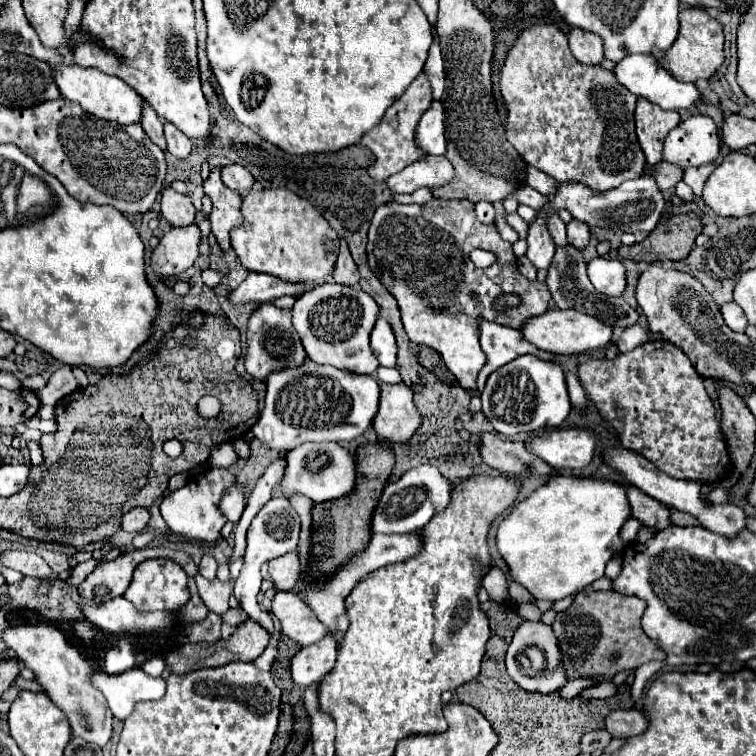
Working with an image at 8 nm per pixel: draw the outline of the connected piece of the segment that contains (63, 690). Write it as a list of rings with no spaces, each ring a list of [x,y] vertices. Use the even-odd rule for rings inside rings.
[[[49,624],[15,626],[3,634],[3,640],[11,650],[19,654],[19,660],[23,660],[23,664],[37,674],[37,682],[43,686],[45,694],[55,702],[55,706],[59,706],[67,714],[73,736],[105,748],[111,740],[113,714],[107,706],[105,696],[89,682],[89,676],[95,672],[95,668],[75,646],[65,640],[61,630]]]

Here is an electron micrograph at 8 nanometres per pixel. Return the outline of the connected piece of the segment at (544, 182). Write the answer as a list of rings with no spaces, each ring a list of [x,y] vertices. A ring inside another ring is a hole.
[[[531,168],[527,170],[527,184],[535,190],[539,190],[541,194],[551,194],[551,190],[555,190],[555,186],[559,186],[557,180],[553,180],[551,176],[539,172],[537,168]]]

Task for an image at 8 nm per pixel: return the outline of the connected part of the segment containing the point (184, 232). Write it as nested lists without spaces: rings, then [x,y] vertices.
[[[197,224],[189,228],[171,228],[151,254],[151,268],[155,278],[177,278],[181,272],[191,268],[199,256],[199,238],[201,234]]]

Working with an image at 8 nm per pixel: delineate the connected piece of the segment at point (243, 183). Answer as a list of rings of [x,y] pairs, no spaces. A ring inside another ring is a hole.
[[[239,164],[225,166],[223,172],[221,172],[221,176],[223,176],[225,186],[229,186],[231,190],[237,190],[237,192],[241,192],[241,190],[251,190],[251,186],[255,184],[253,174],[251,174],[247,168],[239,166]]]

